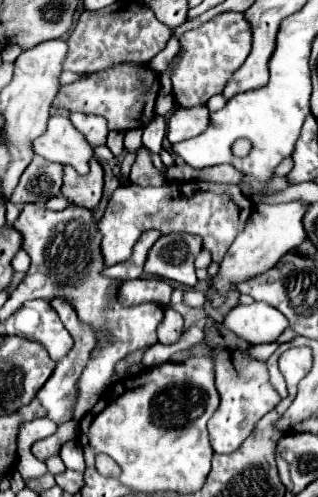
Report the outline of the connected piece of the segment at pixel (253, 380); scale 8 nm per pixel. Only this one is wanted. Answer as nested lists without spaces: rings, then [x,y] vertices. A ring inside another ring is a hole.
[[[215,323],[207,329],[207,335],[203,341],[189,347],[189,357],[211,357],[215,367],[215,383],[217,391],[221,395],[221,405],[215,411],[215,415],[209,419],[209,439],[215,453],[233,453],[239,449],[239,445],[251,435],[255,429],[255,423],[273,411],[277,403],[281,401],[279,393],[269,383],[269,371],[267,363],[259,361],[255,357],[249,357],[245,351],[251,347],[245,339],[239,339],[233,335],[233,331],[227,331],[221,323]]]

